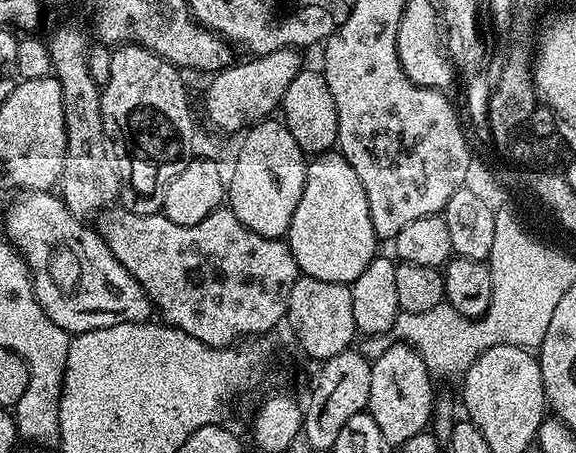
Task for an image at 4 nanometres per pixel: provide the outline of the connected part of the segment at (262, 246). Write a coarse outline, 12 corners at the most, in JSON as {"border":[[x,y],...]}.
{"border":[[227,206],[95,216],[163,322],[226,348],[285,322],[302,274]]}

